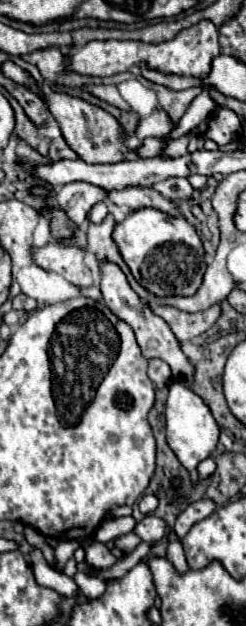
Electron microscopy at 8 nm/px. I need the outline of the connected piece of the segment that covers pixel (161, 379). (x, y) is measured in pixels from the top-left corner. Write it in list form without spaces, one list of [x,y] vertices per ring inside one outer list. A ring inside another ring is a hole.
[[[149,359],[149,379],[159,387],[167,387],[171,383],[171,369],[161,359]]]

